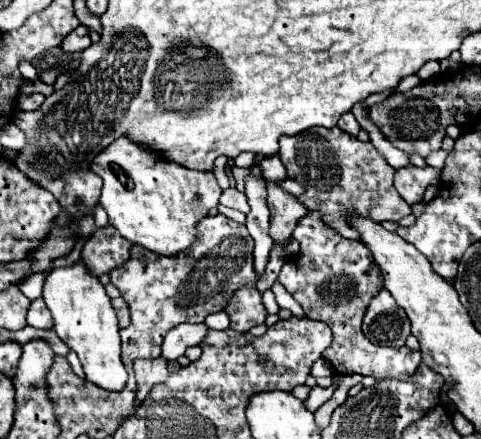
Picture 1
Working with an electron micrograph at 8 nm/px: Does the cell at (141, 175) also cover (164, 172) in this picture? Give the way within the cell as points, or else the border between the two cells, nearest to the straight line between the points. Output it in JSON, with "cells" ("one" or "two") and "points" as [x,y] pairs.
{"cells":"one","points":[[152,172]]}

